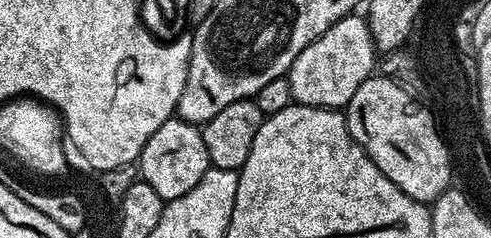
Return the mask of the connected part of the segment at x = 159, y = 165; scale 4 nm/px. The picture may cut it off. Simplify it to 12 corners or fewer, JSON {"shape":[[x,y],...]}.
{"shape":[[171,118],[144,142],[140,178],[162,201],[211,168],[199,125]]}

